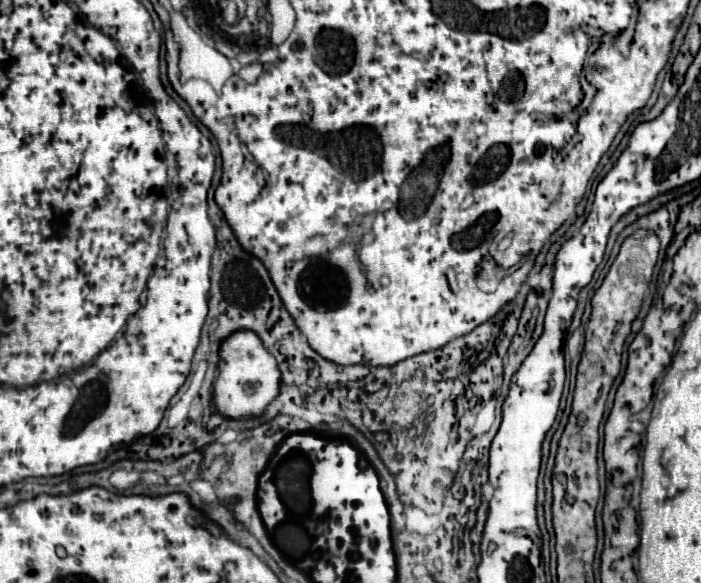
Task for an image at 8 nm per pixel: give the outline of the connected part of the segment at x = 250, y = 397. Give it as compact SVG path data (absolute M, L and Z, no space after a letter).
M236 330L220 342L218 376L212 386L212 404L216 414L230 420L262 416L266 406L278 398L280 386L282 386L282 374L280 374L278 362L264 348L256 332Z

